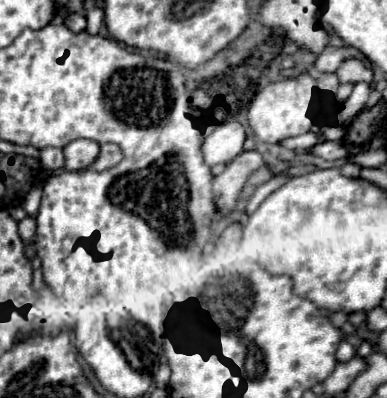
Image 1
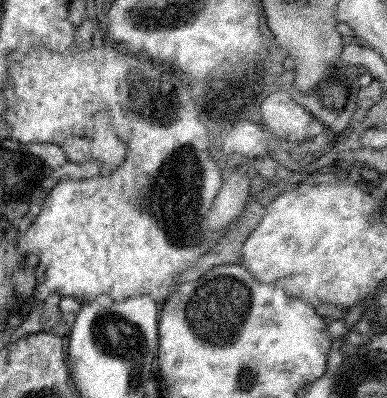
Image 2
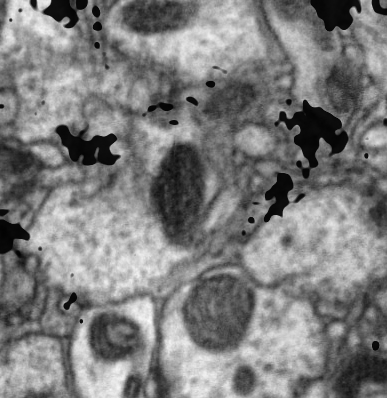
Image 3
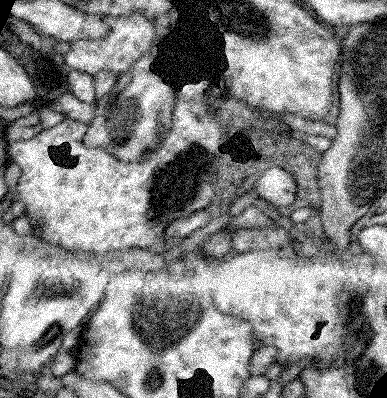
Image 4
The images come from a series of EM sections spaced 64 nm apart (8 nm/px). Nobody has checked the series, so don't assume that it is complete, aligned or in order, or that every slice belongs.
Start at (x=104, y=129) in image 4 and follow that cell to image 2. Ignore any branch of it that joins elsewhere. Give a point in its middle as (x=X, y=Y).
(x=106, y=148)

